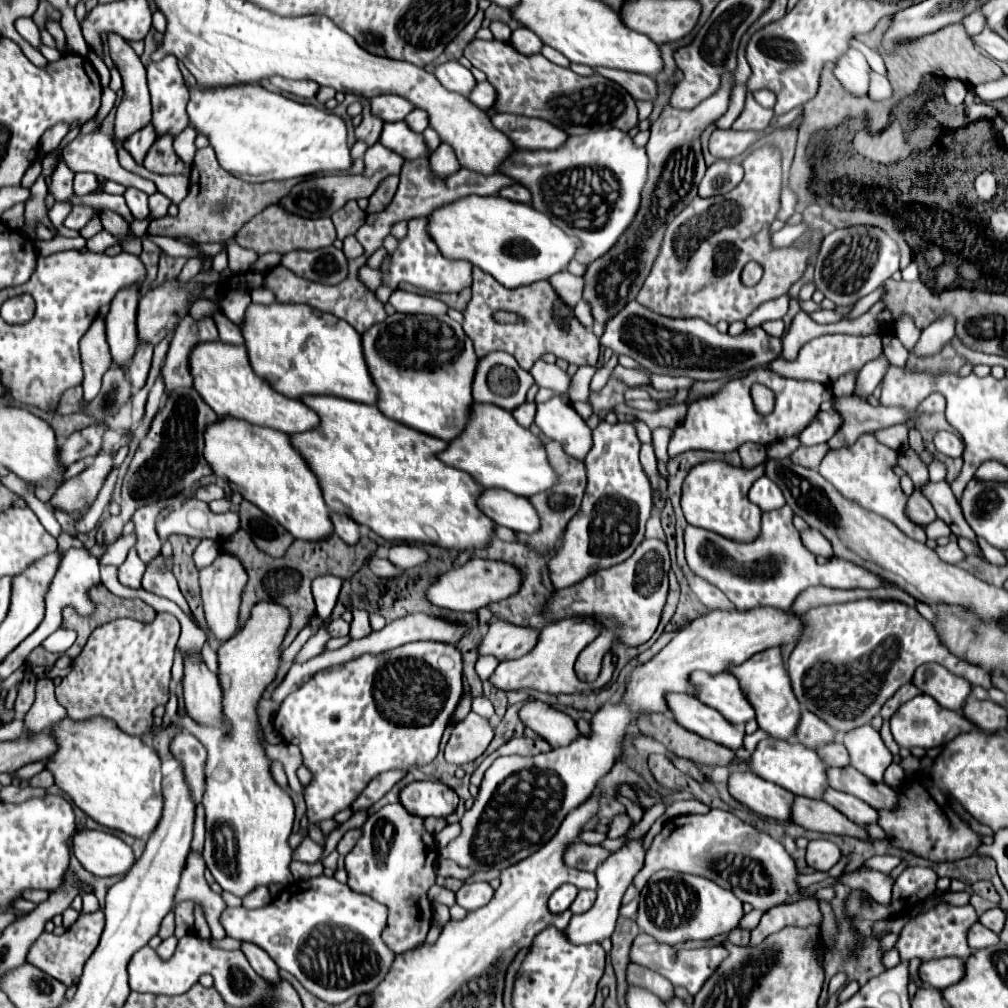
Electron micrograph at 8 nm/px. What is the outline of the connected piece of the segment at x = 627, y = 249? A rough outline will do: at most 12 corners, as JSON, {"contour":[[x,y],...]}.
{"contour":[[735,74],[693,110],[665,106],[649,182],[621,242],[585,272],[607,322],[637,296],[667,222],[697,196],[701,134],[727,112]]}

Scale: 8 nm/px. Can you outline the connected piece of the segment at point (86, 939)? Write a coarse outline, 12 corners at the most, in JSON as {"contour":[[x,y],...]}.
{"contour":[[81,912],[61,936],[43,932],[27,962],[65,986],[97,948],[103,912]]}

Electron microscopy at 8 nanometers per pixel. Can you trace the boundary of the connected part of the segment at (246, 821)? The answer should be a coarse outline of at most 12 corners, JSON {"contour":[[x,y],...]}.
{"contour":[[253,606],[219,648],[230,730],[207,748],[215,882],[239,898],[291,884],[295,807],[257,742],[289,610]]}

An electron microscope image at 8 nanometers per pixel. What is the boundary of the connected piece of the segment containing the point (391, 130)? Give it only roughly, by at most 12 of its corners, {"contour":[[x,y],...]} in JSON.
{"contour":[[405,122],[385,124],[379,142],[409,160],[427,152]]}

